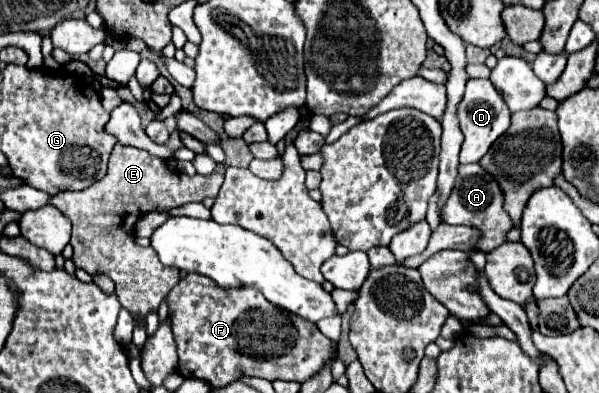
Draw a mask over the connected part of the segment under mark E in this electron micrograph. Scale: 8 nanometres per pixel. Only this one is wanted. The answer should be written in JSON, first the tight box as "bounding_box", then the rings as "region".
{"bounding_box":[51,144,225,320],"region":[[[117,144],[111,152],[109,170],[103,180],[95,182],[87,190],[63,191],[53,196],[55,202],[51,204],[73,224],[71,246],[75,250],[75,266],[89,274],[107,274],[115,282],[115,294],[123,308],[127,308],[133,318],[143,320],[149,310],[159,308],[161,298],[179,282],[179,270],[163,266],[157,254],[151,254],[153,250],[141,248],[133,242],[133,226],[139,220],[139,212],[145,214],[151,210],[175,208],[187,202],[201,202],[207,196],[217,196],[225,168],[225,164],[217,164],[217,170],[209,176],[187,176],[169,170],[161,158],[155,158],[145,150]]]}

